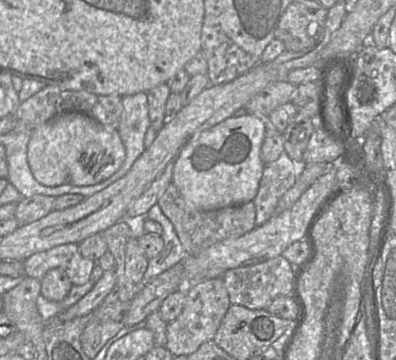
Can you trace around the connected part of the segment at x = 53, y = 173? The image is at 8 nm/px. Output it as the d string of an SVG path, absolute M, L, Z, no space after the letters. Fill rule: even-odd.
M65 112L32 131L27 159L34 178L44 186L88 186L112 176L125 155L118 130L107 128L83 113Z

